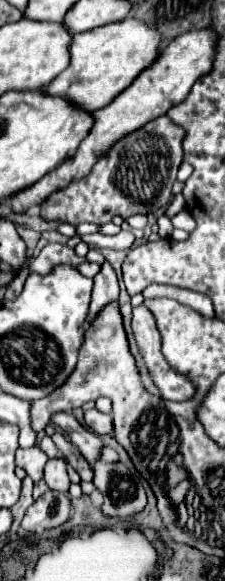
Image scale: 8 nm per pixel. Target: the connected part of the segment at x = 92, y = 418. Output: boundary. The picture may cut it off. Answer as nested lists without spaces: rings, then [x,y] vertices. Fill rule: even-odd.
[[[95,408],[85,412],[85,424],[95,434],[111,434],[113,432],[113,418],[111,418],[111,414],[103,414],[103,412],[95,410]]]

